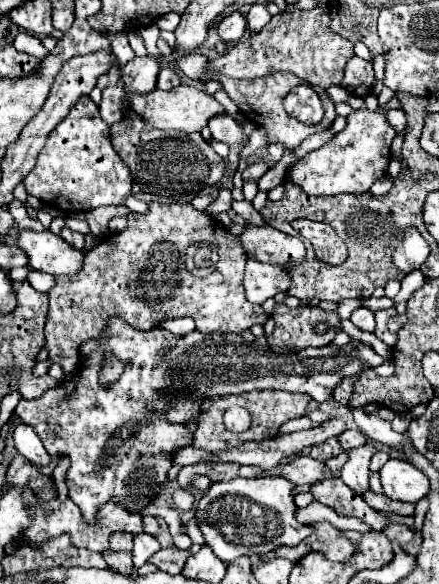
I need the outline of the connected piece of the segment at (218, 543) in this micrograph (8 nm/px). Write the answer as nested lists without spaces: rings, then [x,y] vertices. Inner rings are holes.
[[[235,477],[231,481],[213,483],[199,499],[199,503],[195,503],[195,521],[199,521],[205,543],[225,563],[231,563],[243,555],[259,555],[271,551],[271,547],[297,545],[311,533],[311,529],[301,529],[293,517],[297,509],[291,497],[293,487],[295,485],[283,477]],[[243,499],[259,507],[261,515],[243,515]]]

